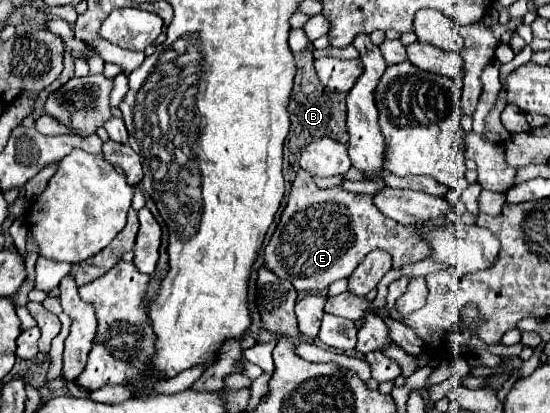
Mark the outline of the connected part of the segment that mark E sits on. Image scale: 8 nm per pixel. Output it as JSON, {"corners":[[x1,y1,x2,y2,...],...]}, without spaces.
{"corners":[[299,169,297,177,293,181,293,187,289,191,287,207,275,227,275,233,269,241,269,245,265,247,265,267,271,269,277,277,291,281,297,291,323,291,333,281,349,277,353,273,353,269,363,261,363,257,373,249,385,249,387,253,391,253,395,267,403,267,407,263,417,263,429,255,429,245,419,235,415,235,415,231,411,227,397,225,393,219,385,217,373,205,371,195,357,193,357,201,355,201,355,193,347,193,339,187,319,189,315,185,313,177,309,173,305,173,305,169]]}

